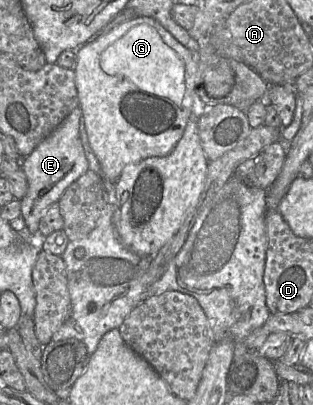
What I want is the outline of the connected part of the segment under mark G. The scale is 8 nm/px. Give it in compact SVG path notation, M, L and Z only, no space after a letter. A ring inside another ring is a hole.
M138 16L134 19L117 25L111 30L94 36L81 47L77 48L75 56L75 84L78 92L79 107L86 132L88 134L90 148L97 157L101 170L106 179L116 182L125 166L137 163L149 157L164 157L172 152L181 139L185 127L192 115L200 117L203 114L205 104L196 92L196 79L199 68L199 58L182 45L169 31L167 31L156 19L147 16Z

